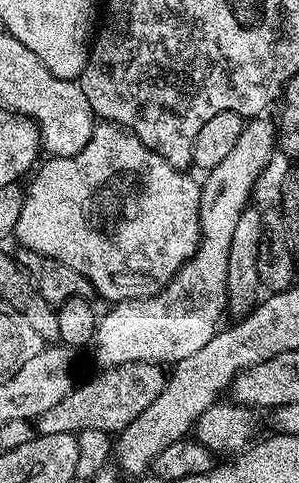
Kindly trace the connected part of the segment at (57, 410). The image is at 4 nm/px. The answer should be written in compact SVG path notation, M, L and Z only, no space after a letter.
M134 362L133 364L121 364L104 369L103 374L89 382L76 385L49 412L45 412L37 420L37 430L39 434L56 434L65 432L66 434L79 435L82 430L105 430L108 432L118 432L125 429L157 396L161 396L163 383L165 381L165 370L162 365L153 362Z

